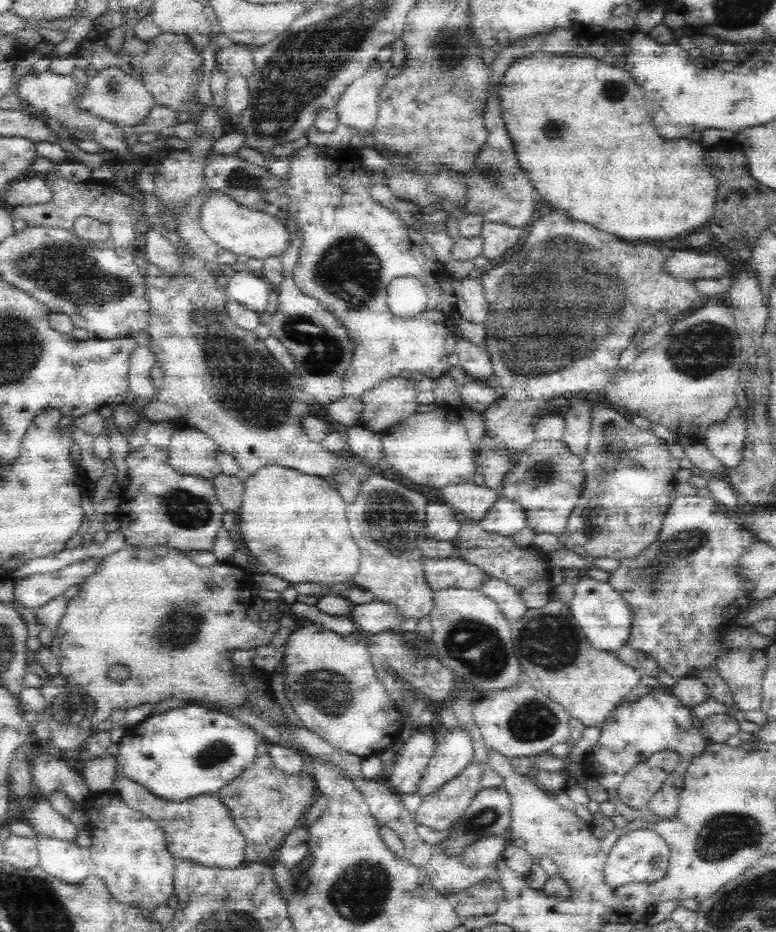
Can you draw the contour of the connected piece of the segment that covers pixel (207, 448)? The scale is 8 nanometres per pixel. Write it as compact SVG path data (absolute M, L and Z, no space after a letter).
M178 425L165 447L168 465L187 476L212 479L222 473L216 461L216 446L204 431Z

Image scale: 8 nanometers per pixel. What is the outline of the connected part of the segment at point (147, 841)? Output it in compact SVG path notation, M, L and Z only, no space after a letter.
M90 791L82 800L79 809L87 816L84 829L89 831L91 838L90 846L88 846L91 874L100 877L112 896L122 904L147 911L166 905L175 891L174 857L167 848L164 831L158 826L158 823L130 808L129 804L126 804L122 797L114 792Z

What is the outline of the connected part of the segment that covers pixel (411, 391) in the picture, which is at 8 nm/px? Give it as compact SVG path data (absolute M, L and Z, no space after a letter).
M392 377L364 392L359 422L381 434L386 428L414 414L417 388L409 379Z

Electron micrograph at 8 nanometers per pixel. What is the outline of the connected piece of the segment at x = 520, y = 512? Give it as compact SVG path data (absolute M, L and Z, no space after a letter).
M500 497L490 512L479 522L480 527L490 534L511 537L530 529L526 512L513 501Z

